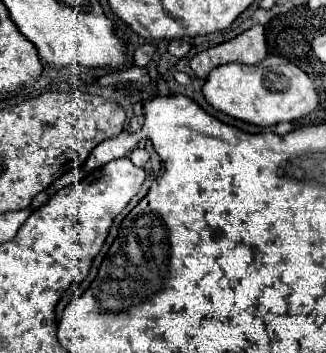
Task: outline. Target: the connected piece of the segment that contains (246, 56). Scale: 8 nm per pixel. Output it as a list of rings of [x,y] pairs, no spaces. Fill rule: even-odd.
[[[254,25],[242,35],[238,35],[232,41],[226,41],[218,47],[212,47],[208,51],[198,53],[190,67],[200,77],[206,79],[208,73],[224,63],[258,63],[266,57],[266,39],[264,39],[264,27]]]

